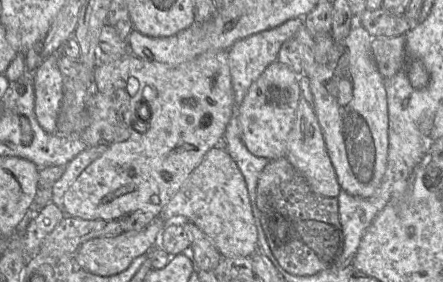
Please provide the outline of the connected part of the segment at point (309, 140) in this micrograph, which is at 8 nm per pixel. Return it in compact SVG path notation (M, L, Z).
M302 96L299 100L294 124L289 134L286 159L304 177L315 194L323 197L338 198L342 190L327 153L317 116L313 106Z

